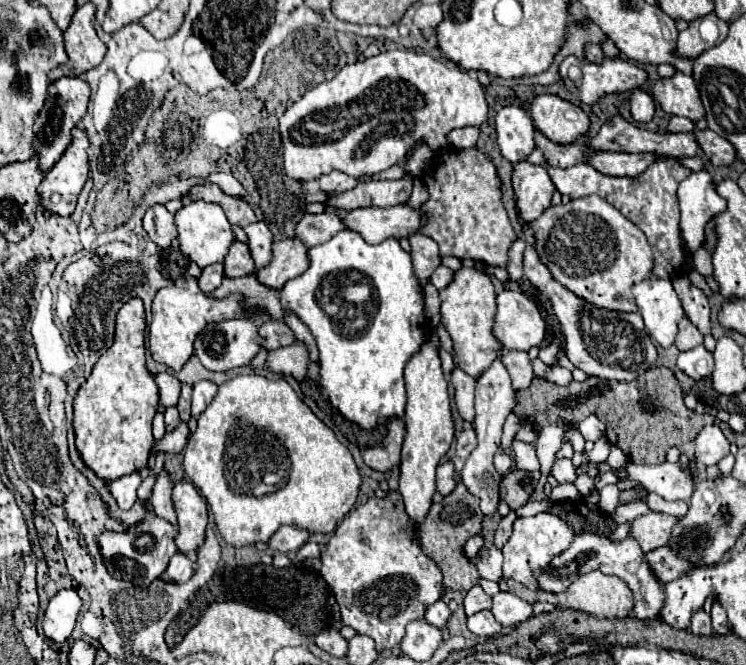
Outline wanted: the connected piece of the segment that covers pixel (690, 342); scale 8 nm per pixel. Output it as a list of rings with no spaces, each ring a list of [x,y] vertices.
[[[684,315],[684,319],[680,321],[680,331],[678,331],[678,337],[676,337],[676,347],[680,351],[688,351],[696,345],[702,343],[702,333],[698,331],[696,325],[692,325],[692,321]]]

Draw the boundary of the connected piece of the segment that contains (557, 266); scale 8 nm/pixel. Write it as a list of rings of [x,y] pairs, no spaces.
[[[598,195],[572,199],[558,207],[548,207],[530,223],[536,235],[536,249],[548,263],[554,279],[578,297],[610,311],[636,311],[632,285],[652,275],[652,247],[646,235],[618,209]]]

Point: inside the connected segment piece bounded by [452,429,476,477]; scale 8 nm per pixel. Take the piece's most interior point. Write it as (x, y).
(466, 443)

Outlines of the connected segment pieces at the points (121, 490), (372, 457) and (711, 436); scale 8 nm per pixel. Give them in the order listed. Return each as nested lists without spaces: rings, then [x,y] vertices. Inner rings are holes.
[[[134,471],[130,475],[124,475],[124,477],[116,479],[116,481],[110,481],[108,487],[110,487],[110,493],[114,495],[114,499],[118,501],[118,505],[122,509],[130,509],[138,499],[136,491],[138,491],[140,483],[142,483],[142,477],[140,477],[138,471]]]
[[[392,417],[388,421],[388,433],[382,439],[382,443],[368,447],[362,453],[366,465],[376,471],[390,471],[392,467],[400,465],[400,447],[402,447],[404,435],[406,435],[404,421],[398,417]]]
[[[706,425],[696,437],[696,461],[710,467],[730,453],[730,441],[718,425]]]

